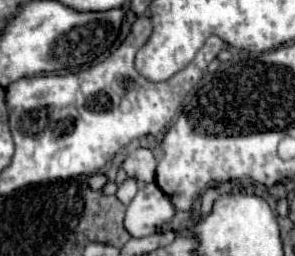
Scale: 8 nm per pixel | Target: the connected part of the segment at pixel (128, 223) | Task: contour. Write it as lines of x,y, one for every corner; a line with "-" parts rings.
146,184
130,202
124,228
132,238
144,238
156,234
164,224
168,224
174,218
174,212
170,198
158,188
158,184

